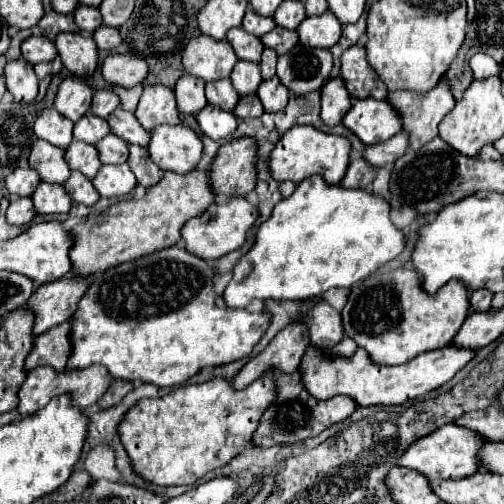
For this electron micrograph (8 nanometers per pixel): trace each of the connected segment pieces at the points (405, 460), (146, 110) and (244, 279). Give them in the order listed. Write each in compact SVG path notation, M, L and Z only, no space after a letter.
M449 424L449 426L437 428L433 434L427 434L425 438L419 438L417 442L413 442L409 446L409 450L405 450L405 454L401 454L397 464L403 468L421 472L423 476L429 478L429 482L449 480L449 478L457 480L457 478L465 478L469 474L475 474L479 470L477 452L481 450L481 446L483 446L483 438L477 432Z
M163 84L145 86L141 102L135 112L145 130L153 130L161 124L179 124L179 110L175 106L175 94Z
M319 176L305 178L297 184L289 198L283 198L269 220L265 220L255 236L251 250L241 256L233 268L233 278L223 292L227 308L245 308L253 298L259 300L309 300L319 298L329 288L351 288L365 280L379 266L401 254L405 242L403 234L389 220L391 206L375 194L363 190L347 190L341 186L327 186Z

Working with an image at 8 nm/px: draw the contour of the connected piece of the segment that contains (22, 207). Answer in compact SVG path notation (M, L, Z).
M15 198L11 200L11 206L7 210L7 222L15 226L23 226L23 224L29 224L35 214L37 212L33 210L31 198Z

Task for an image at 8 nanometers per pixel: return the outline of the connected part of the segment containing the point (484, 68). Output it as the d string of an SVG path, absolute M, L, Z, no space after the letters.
M482 52L474 54L469 65L473 70L473 75L476 79L483 79L491 75L498 75L501 73L501 65L498 64L492 57Z

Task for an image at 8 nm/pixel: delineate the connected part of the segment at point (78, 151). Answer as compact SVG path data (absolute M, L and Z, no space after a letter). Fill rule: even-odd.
M73 140L69 144L69 148L65 150L65 160L67 160L67 164L69 164L71 170L83 172L89 180L93 180L95 174L97 174L97 170L101 168L101 162L99 162L95 146L87 144L87 142Z

